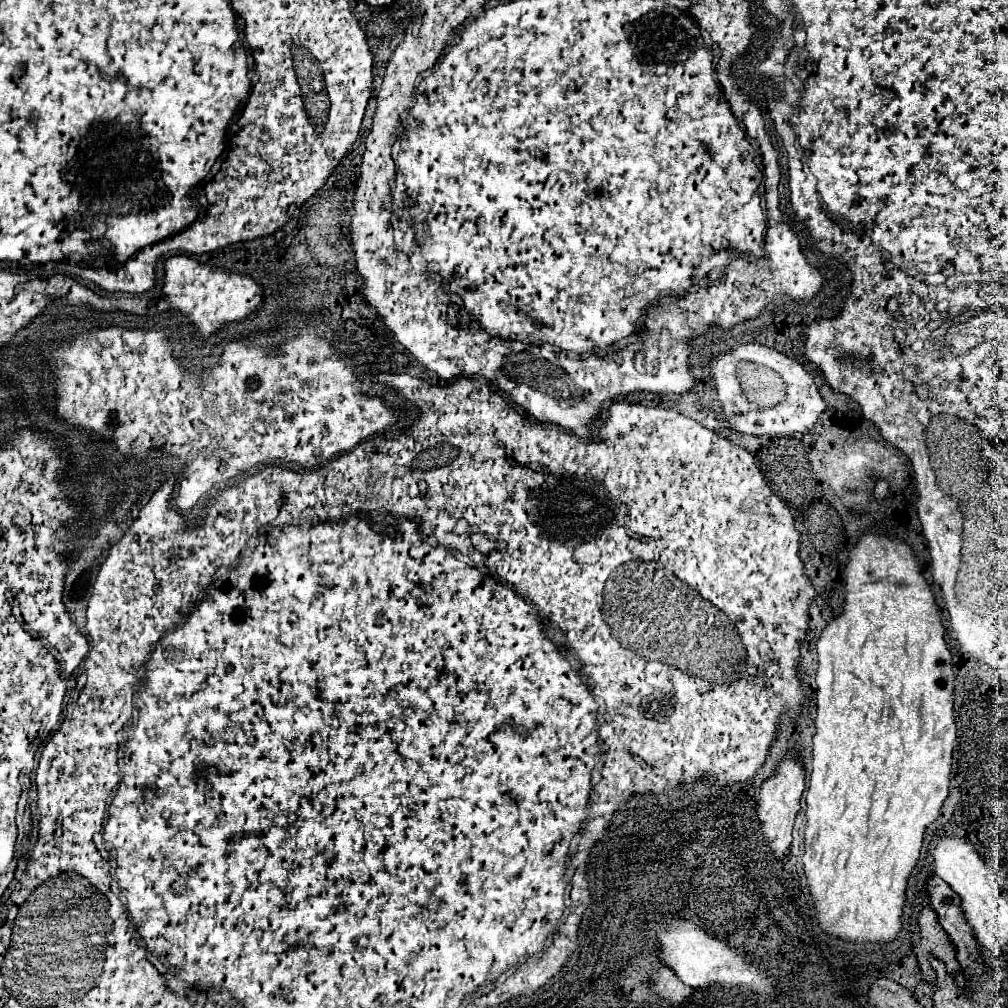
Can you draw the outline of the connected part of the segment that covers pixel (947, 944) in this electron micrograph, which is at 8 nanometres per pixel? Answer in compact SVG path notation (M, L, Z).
M926 906L926 908L920 912L918 924L920 924L922 940L920 940L920 944L914 948L914 952L916 952L916 956L918 956L920 974L924 976L926 984L934 986L934 984L936 984L936 974L934 974L934 968L930 966L930 962L928 962L928 956L936 956L938 960L942 960L947 971L952 974L960 971L961 966L956 959L956 948L954 944L950 942L950 936L944 932L944 928L942 928L940 922L938 922L936 912L934 912L930 906Z

